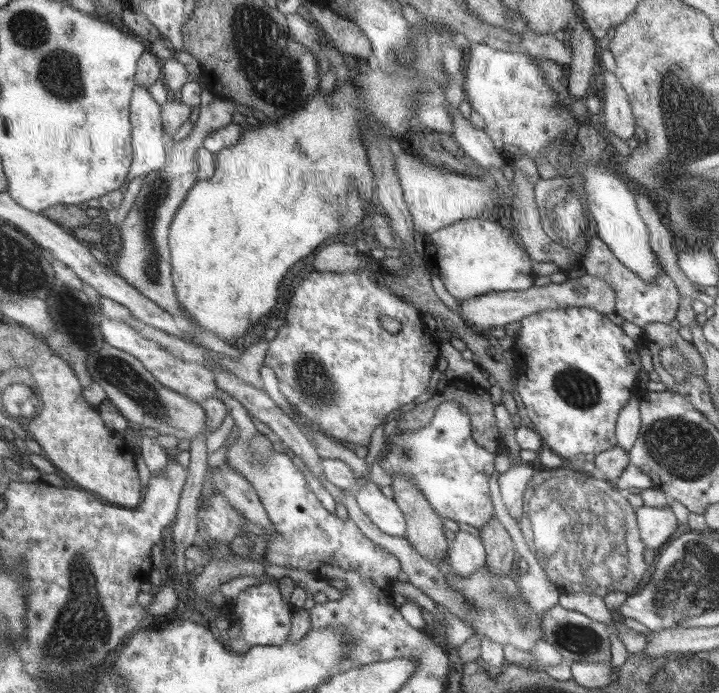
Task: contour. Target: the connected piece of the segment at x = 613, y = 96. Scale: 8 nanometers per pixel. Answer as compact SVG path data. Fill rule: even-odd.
M604 70L604 118L607 132L618 136L622 142L636 135L637 121L633 115L631 104L624 92L617 76L608 70Z

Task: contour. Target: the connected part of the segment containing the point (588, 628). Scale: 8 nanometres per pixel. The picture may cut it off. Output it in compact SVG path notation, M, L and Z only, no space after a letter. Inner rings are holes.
M558 604L541 615L545 640L564 657L564 662L611 662L610 629L598 620L577 610L570 610Z

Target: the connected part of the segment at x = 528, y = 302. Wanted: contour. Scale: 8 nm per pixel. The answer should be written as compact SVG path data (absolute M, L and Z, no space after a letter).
M584 274L580 278L570 278L563 283L553 283L546 286L534 286L524 291L506 291L499 293L486 293L482 296L472 297L470 300L458 301L460 312L468 320L468 324L479 333L487 333L494 326L503 326L513 329L519 321L531 314L540 313L546 309L562 309L562 307L586 307L597 310L602 314L616 311L617 291L613 284L597 276Z

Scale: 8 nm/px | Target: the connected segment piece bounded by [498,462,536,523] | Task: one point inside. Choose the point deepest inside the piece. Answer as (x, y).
(513, 482)

